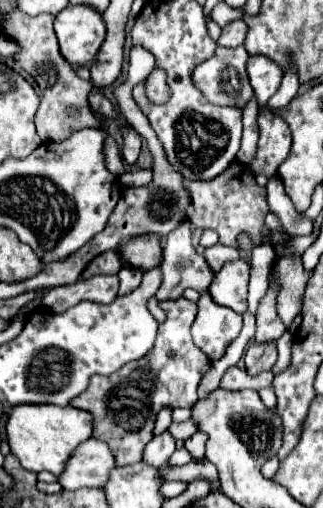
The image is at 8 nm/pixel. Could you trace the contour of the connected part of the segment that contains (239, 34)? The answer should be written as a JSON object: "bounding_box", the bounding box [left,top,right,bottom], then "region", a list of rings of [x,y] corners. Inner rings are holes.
{"bounding_box":[217,18,247,48],"region":[[[239,18],[239,20],[229,22],[229,24],[223,28],[217,44],[221,44],[221,46],[231,46],[231,48],[233,48],[233,46],[243,44],[243,42],[245,42],[245,36],[247,36],[247,24],[245,24],[245,20]]]}

